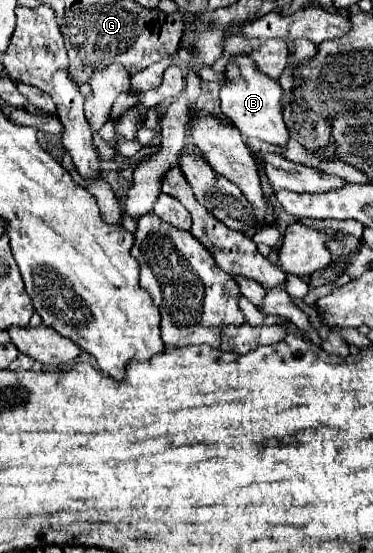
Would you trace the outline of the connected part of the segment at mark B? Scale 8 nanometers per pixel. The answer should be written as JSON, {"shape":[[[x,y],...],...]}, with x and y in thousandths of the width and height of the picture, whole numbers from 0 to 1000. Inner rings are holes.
{"shape":[[[635,99],[619,107],[609,128],[609,146],[592,157],[592,201],[598,208],[646,237],[657,251],[684,248],[727,262],[769,266],[775,241],[759,222],[753,208],[753,186],[759,186],[759,161],[743,146],[727,146],[716,136],[705,136],[673,103]]]}

